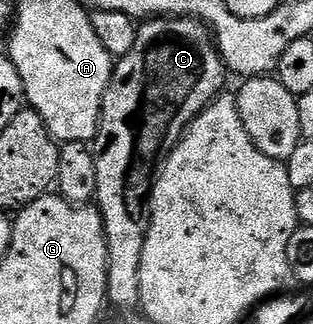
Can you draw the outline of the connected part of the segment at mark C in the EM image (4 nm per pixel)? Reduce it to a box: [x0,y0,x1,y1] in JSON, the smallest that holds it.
[93,17,229,308]

